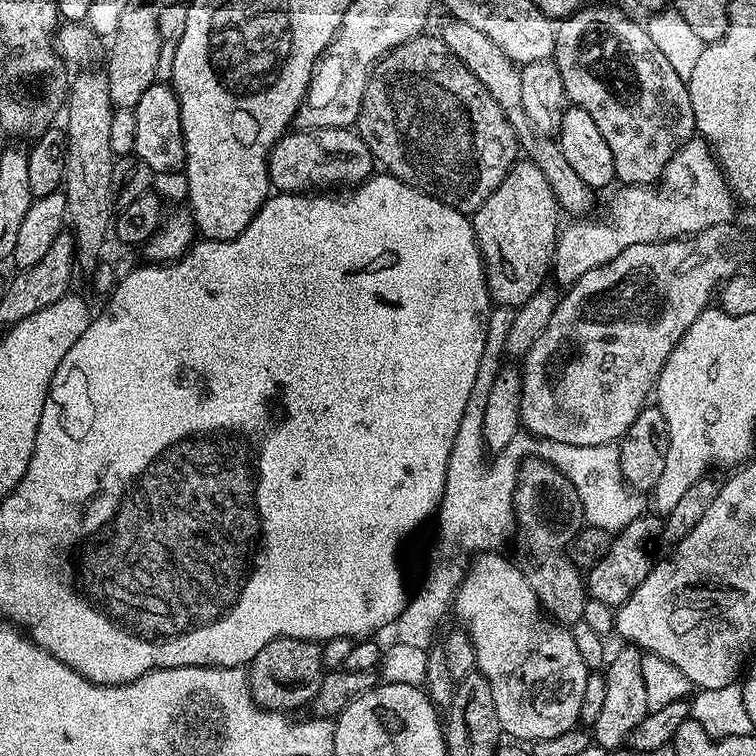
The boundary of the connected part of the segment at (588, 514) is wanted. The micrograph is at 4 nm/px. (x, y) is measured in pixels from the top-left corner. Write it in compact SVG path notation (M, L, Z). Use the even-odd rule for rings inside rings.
M564 442L547 443L545 459L555 465L569 481L583 506L585 521L591 526L615 534L645 513L643 496L633 490L624 478L620 448L617 443L602 446L573 446Z

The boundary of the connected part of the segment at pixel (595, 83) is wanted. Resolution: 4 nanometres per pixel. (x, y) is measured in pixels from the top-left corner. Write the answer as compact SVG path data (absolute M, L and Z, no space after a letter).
M582 8L559 21L554 63L562 74L569 101L575 107L586 110L594 118L598 130L602 130L602 138L606 138L606 146L610 146L610 154L614 154L616 180L621 185L655 185L664 175L670 158L674 158L685 142L693 139L696 119L685 77L680 76L678 70L670 66L666 54L654 46L654 38L650 38L647 27L641 21L639 24L631 20L616 8Z

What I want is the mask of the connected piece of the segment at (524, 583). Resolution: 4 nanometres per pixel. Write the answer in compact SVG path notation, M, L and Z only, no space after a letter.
M496 550L482 552L471 561L454 597L454 614L456 610L459 627L474 642L480 675L490 682L501 733L516 742L556 742L567 737L564 735L580 724L582 698L586 698L586 678L590 670L586 662L582 662L578 646L574 646L571 631L545 615L523 571L500 555L504 554Z

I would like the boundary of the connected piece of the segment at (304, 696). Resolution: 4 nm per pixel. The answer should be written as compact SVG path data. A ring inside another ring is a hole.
M278 638L258 654L254 654L252 663L247 665L248 689L254 702L270 712L295 713L295 708L303 704L311 705L318 694L318 686L326 675L322 667L322 648L319 643L294 638Z

